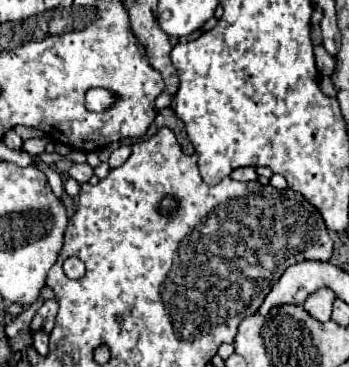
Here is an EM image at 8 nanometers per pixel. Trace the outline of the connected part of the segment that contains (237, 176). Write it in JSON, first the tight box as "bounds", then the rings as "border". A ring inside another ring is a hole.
{"bounds":[229,167,257,181],"border":[[[239,167],[229,177],[235,181],[253,181],[253,179],[257,179],[257,173],[253,167]]]}

